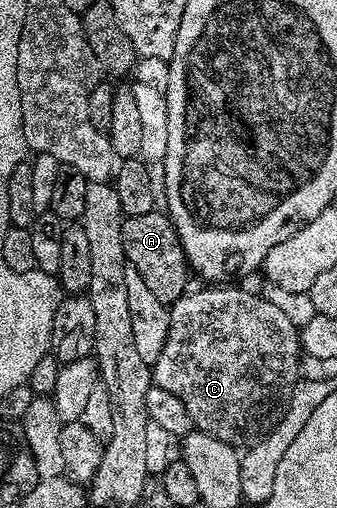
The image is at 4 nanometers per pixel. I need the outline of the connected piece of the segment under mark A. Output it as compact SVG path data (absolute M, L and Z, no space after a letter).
M154 209L151 213L125 215L121 220L121 232L128 266L133 267L139 277L143 277L151 294L167 305L172 305L179 296L186 294L190 286L191 268L185 259L173 220L168 214Z

